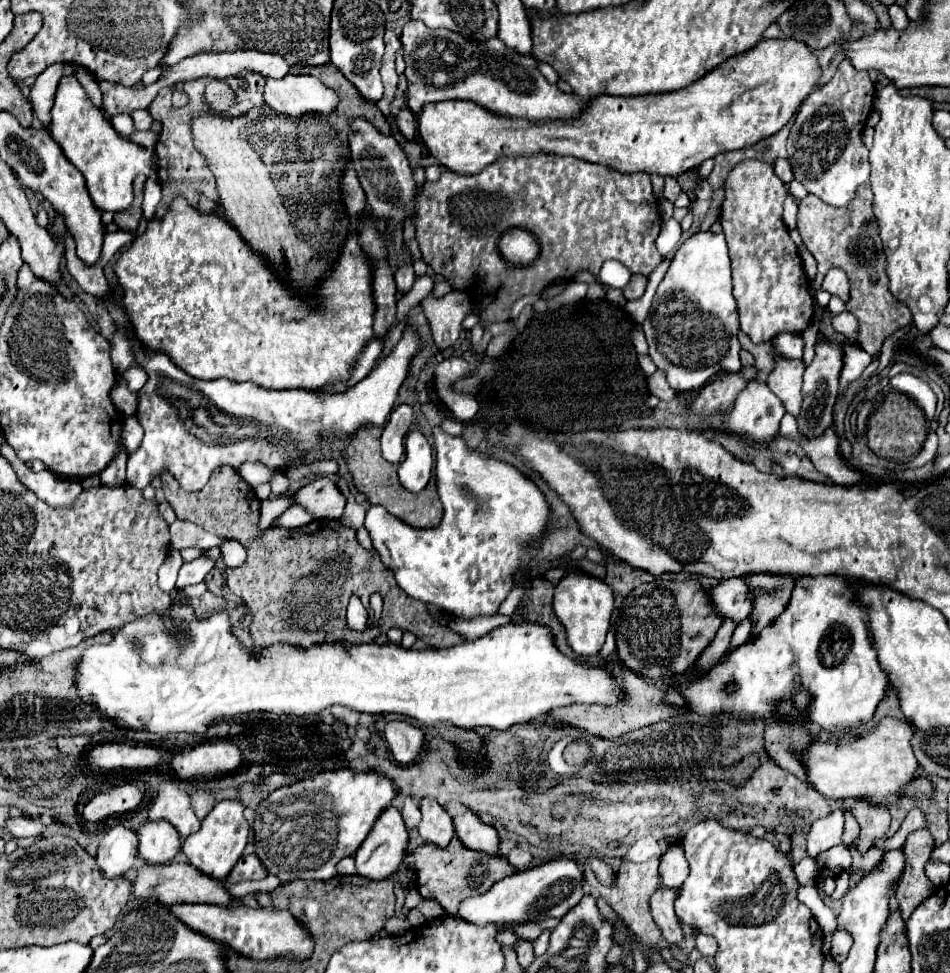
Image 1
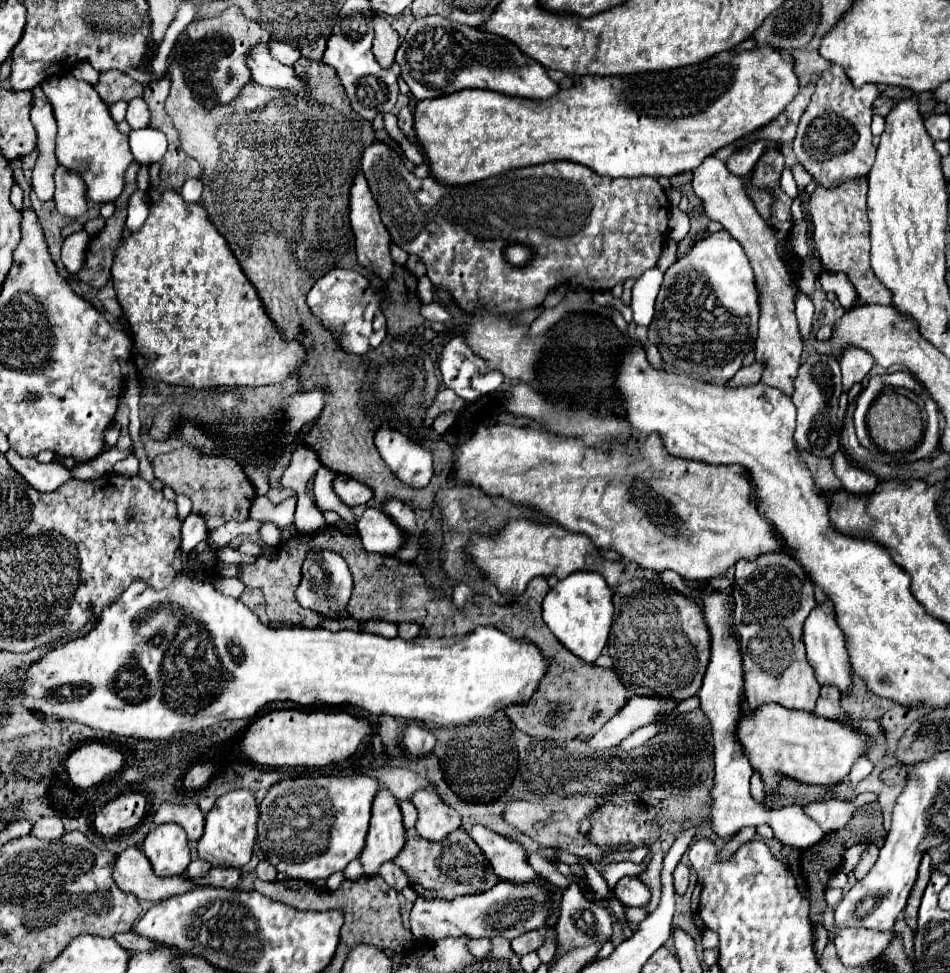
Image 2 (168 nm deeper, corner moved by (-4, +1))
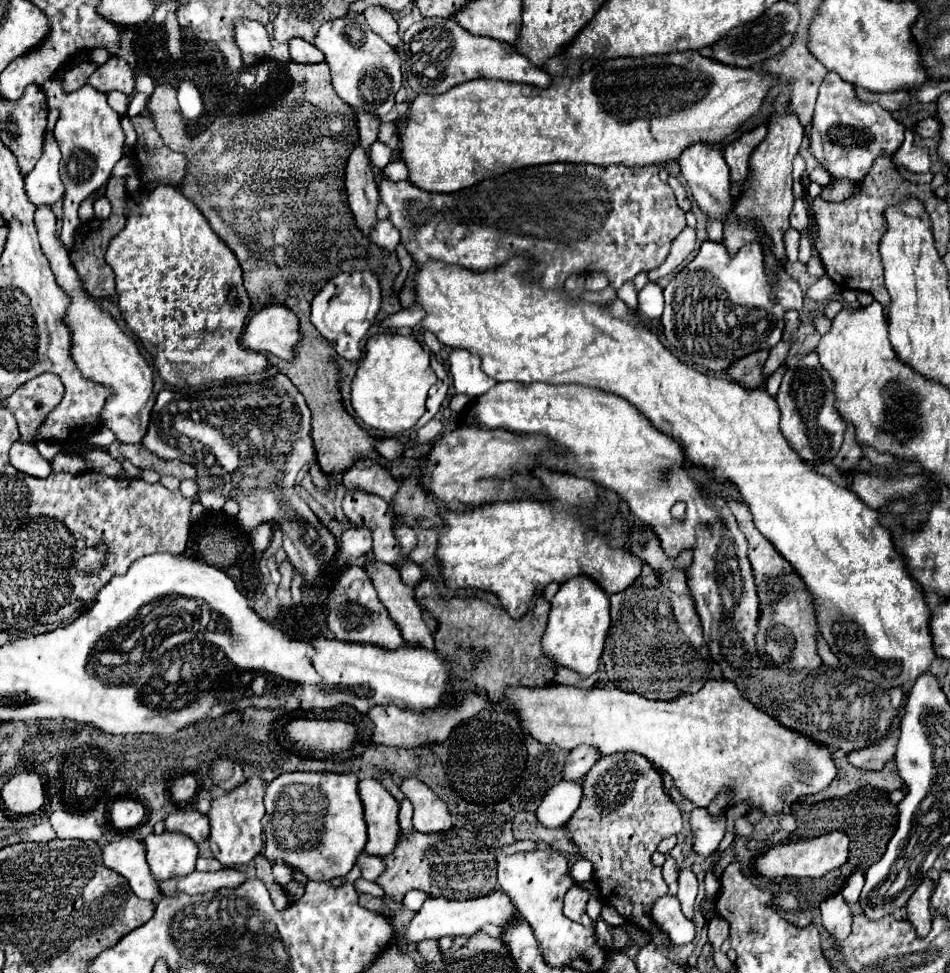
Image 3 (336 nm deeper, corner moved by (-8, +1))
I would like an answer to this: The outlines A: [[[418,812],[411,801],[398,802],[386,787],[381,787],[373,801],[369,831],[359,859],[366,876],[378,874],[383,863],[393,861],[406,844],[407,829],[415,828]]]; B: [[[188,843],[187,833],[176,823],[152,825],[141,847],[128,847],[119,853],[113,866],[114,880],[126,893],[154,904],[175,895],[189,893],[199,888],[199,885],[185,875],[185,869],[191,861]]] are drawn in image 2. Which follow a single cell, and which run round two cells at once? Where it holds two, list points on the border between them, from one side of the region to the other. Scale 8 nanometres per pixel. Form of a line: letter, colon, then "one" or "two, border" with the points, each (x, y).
A: two, border (399, 802), (398, 806), (402, 816), (402, 824), (406, 830)
B: two, border (141, 847), (151, 864), (151, 868), (157, 875), (184, 874)

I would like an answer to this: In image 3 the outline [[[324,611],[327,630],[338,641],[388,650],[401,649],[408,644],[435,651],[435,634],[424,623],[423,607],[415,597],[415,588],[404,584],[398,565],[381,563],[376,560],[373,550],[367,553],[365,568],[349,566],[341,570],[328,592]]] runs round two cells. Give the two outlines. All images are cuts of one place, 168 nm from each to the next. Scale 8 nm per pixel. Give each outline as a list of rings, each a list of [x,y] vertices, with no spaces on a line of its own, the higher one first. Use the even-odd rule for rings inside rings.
[[[371,550],[367,553],[365,571],[368,572],[372,584],[374,584],[376,588],[377,595],[385,609],[387,609],[390,618],[392,618],[397,627],[400,628],[405,644],[420,646],[423,649],[428,649],[428,651],[435,651],[435,634],[433,634],[433,632],[428,629],[428,625],[424,623],[423,607],[415,597],[415,588],[404,584],[398,572],[398,565],[381,563],[376,560],[375,553]]]
[[[349,566],[341,570],[337,581],[328,592],[324,611],[327,630],[331,631],[338,641],[369,644],[388,650],[401,649],[405,645],[400,628],[381,603],[365,568]]]

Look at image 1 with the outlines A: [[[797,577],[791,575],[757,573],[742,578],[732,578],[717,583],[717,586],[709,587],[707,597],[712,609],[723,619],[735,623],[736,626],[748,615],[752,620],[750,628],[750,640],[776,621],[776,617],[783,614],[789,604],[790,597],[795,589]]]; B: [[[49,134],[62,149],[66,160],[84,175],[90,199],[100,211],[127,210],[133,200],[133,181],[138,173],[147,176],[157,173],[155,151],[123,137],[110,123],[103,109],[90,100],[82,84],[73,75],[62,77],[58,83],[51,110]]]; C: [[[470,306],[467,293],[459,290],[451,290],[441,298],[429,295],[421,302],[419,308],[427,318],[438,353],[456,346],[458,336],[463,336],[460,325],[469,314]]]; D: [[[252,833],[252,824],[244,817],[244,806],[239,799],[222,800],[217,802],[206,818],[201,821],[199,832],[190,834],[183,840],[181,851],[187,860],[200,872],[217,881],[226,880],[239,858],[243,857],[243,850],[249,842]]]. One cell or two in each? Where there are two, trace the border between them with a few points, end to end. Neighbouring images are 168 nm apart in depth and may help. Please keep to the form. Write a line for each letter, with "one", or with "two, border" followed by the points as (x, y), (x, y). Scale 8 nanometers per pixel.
A: two, border (745, 577), (744, 583), (748, 588), (752, 606), (751, 612), (748, 614)
B: one
C: one
D: one

